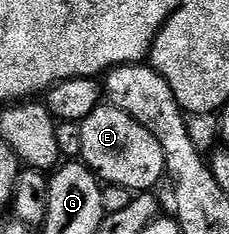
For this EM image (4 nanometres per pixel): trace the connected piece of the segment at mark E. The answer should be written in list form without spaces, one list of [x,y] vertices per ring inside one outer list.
[[[110,104],[96,105],[91,115],[78,123],[81,132],[81,158],[100,183],[120,186],[132,192],[151,192],[167,172],[167,153],[157,144],[149,128],[141,128],[133,116]]]

